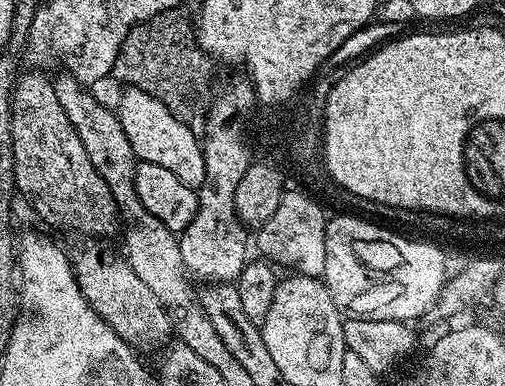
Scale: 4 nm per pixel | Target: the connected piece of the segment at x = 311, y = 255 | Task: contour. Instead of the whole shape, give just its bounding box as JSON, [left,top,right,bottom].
[256,189,327,277]

